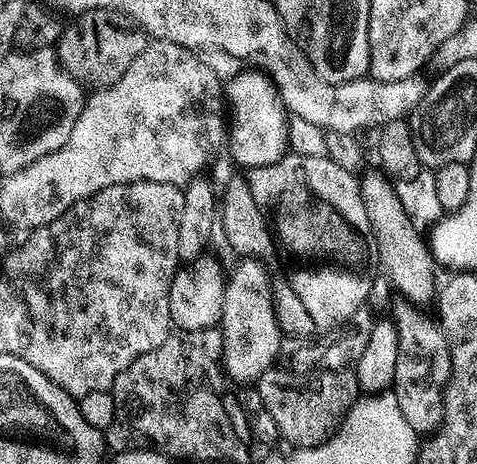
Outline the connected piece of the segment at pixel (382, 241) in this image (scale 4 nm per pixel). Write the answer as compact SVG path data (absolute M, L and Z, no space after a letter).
M366 171L364 176L360 179L361 197L363 198L363 206L367 210L367 218L371 222L371 230L373 237L377 243L377 263L380 271L385 271L385 276L394 284L395 287L401 291L400 295L408 300L413 306L424 306L428 300L432 301L439 292L439 279L433 273L433 266L435 267L434 253L425 246L421 241L421 236L418 229L415 227L413 221L404 214L403 206L400 205L397 197L397 189L380 171L374 172Z

